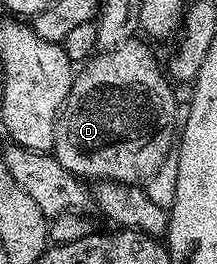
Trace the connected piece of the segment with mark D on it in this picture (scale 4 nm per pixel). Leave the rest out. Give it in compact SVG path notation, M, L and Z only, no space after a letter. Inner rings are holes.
M139 38L126 40L124 44L119 44L116 48L100 51L80 68L83 69L80 72L78 69L77 75L72 79L69 94L65 98L62 110L59 111L59 121L55 124L55 147L53 149L55 160L61 162L61 166L65 166L65 170L69 170L74 176L80 177L87 182L110 180L112 184L137 184L143 186L165 161L166 156L169 155L177 140L177 101L175 102L175 92L171 89L173 87L172 81L165 75L160 61L159 64L155 61L150 46L142 44Z

